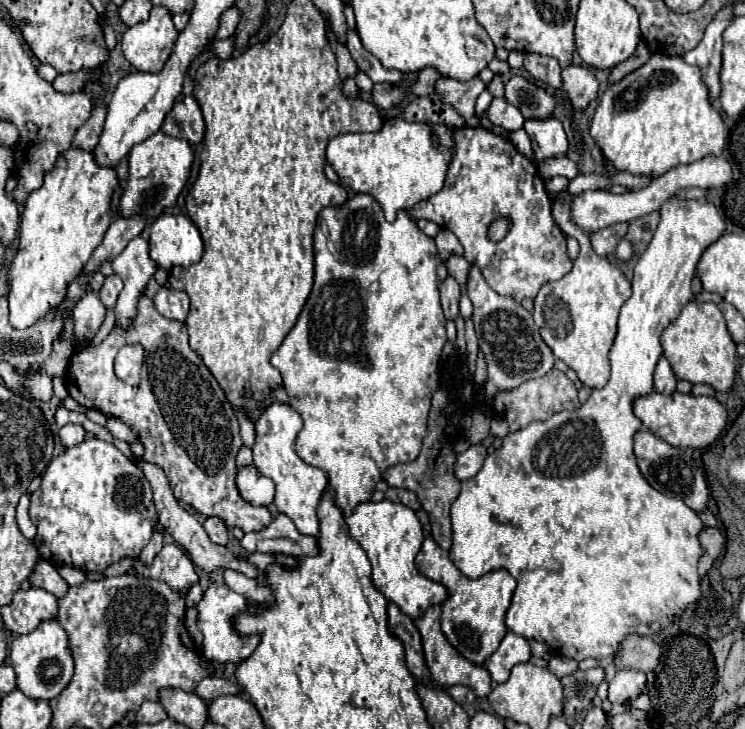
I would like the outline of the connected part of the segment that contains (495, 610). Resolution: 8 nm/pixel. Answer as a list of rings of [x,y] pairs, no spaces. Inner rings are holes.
[[[432,538],[424,540],[416,556],[416,566],[420,574],[434,582],[444,584],[450,592],[450,598],[442,604],[442,630],[450,644],[470,662],[484,664],[490,658],[490,654],[498,648],[504,634],[508,632],[504,616],[510,606],[516,580],[510,576],[508,570],[492,570],[480,576],[478,580],[470,580],[452,564],[448,552],[442,550]]]

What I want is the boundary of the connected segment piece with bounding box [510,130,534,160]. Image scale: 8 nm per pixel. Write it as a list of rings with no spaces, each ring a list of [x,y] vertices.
[[[524,130],[510,132],[510,140],[514,142],[514,146],[518,148],[520,154],[524,154],[530,160],[534,160],[534,152],[532,152],[532,146],[530,146],[530,138],[528,138],[528,134]]]

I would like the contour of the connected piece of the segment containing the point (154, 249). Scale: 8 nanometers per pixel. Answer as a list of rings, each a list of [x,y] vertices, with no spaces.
[[[158,216],[150,226],[150,258],[170,270],[172,266],[190,266],[204,254],[198,228],[188,216]]]

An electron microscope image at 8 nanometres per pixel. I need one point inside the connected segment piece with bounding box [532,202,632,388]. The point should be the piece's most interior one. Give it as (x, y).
(576, 315)

